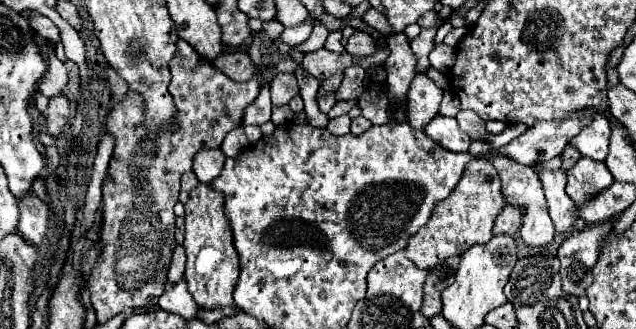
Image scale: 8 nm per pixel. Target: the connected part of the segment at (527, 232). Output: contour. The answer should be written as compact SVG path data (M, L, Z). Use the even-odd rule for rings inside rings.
M473 141L471 147L469 147L469 153L471 155L481 155L481 157L487 157L493 161L499 177L501 177L501 193L505 197L505 201L509 205L519 205L523 209L523 225L521 225L521 239L527 243L527 245L535 245L535 247L545 247L547 243L553 241L553 235L555 235L555 227L553 227L553 221L549 217L549 211L547 211L547 201L545 201L545 195L543 195L543 189L541 189L541 181L535 173L533 167L529 165L521 165L517 161L513 161L511 157L507 155L501 155L497 153L495 149L489 147L487 141Z

